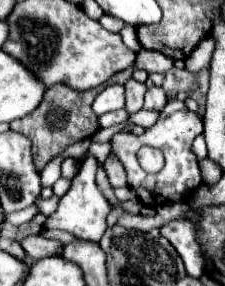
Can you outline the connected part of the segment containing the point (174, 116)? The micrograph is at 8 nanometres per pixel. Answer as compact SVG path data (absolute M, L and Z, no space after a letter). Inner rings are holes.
M174 100L174 102L166 104L166 108L160 112L158 122L152 128L148 128L142 136L134 136L132 132L118 132L112 136L112 152L124 164L126 174L128 174L128 184L134 188L136 196L146 206L158 206L166 200L180 202L180 200L184 200L184 196L190 196L192 190L196 190L202 184L200 166L198 166L198 160L192 152L192 142L198 134L202 134L200 116L190 112L184 102ZM142 146L154 146L154 148L160 148L164 152L166 166L158 174L148 174L140 168L136 154Z

